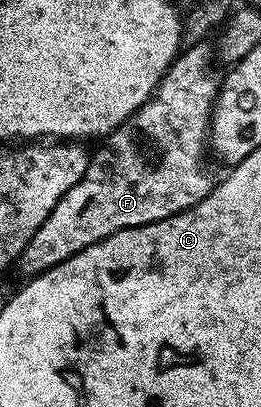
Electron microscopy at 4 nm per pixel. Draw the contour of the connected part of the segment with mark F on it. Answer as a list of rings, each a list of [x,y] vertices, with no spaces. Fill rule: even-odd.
[[[206,42],[187,47],[172,61],[150,100],[144,102],[140,110],[136,110],[115,132],[101,141],[102,149],[91,155],[88,170],[84,170],[80,182],[76,182],[76,186],[72,186],[72,190],[68,190],[68,194],[56,202],[52,214],[48,214],[40,230],[32,234],[26,249],[16,261],[16,268],[23,272],[23,277],[33,278],[52,266],[63,264],[80,250],[108,238],[113,232],[160,222],[195,208],[210,193],[216,180],[210,177],[206,152],[208,156],[210,115],[220,87],[220,72],[214,69],[214,64],[215,49]]]

